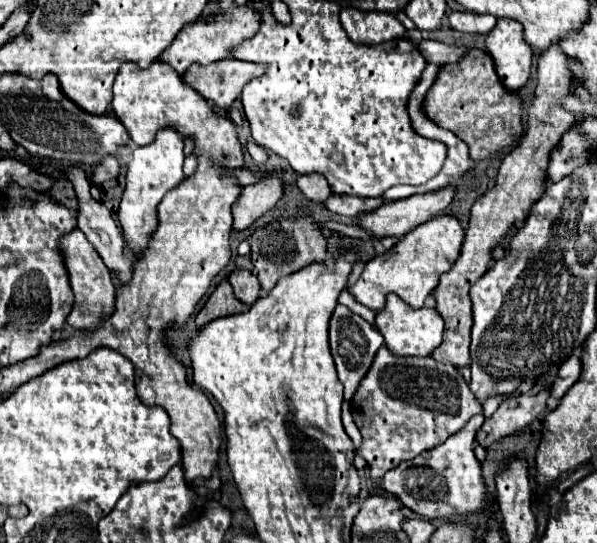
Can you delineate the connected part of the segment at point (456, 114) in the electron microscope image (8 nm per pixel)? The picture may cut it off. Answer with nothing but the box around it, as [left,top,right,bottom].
[422,49,522,161]

